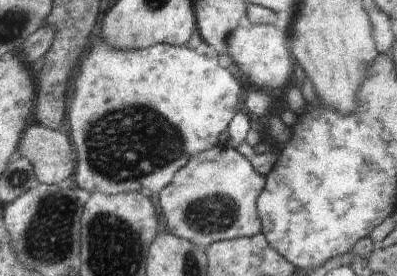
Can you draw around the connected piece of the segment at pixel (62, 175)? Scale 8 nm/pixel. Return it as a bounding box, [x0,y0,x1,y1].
[20,122,77,184]

